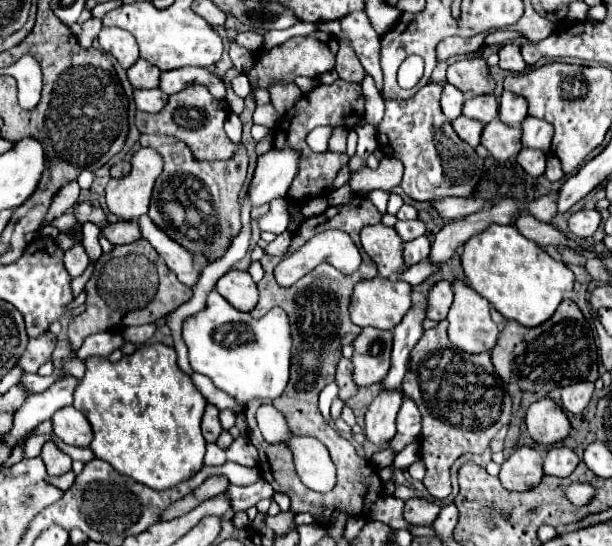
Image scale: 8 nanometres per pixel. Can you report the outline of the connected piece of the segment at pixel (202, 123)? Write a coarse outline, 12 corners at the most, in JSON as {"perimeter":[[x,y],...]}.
{"perimeter":[[193,84],[157,114],[137,110],[143,134],[185,140],[197,160],[231,158],[227,102]]}

